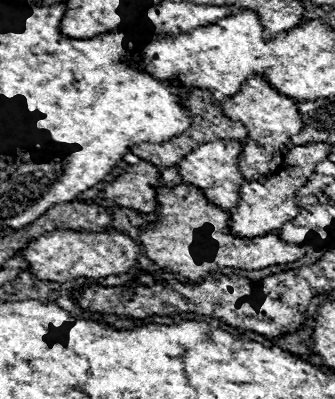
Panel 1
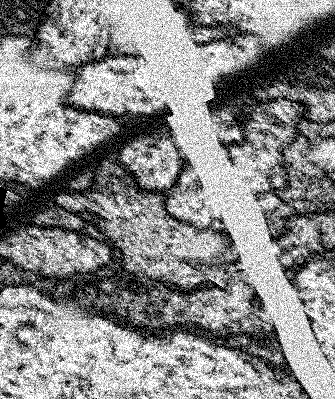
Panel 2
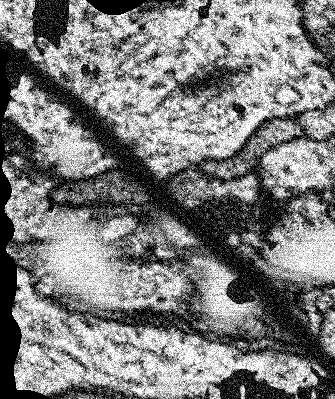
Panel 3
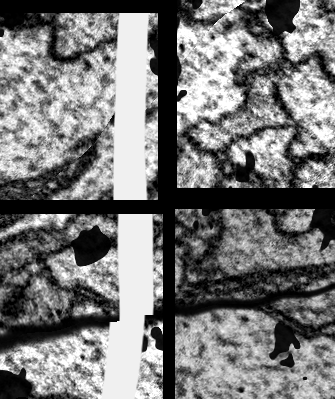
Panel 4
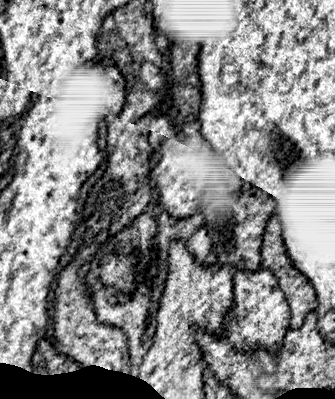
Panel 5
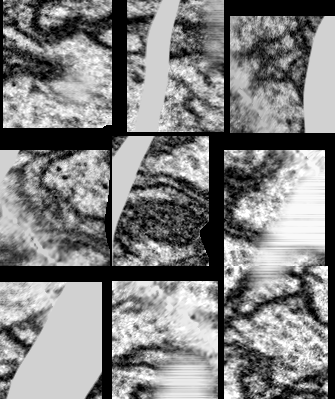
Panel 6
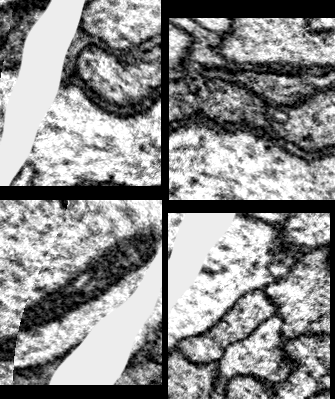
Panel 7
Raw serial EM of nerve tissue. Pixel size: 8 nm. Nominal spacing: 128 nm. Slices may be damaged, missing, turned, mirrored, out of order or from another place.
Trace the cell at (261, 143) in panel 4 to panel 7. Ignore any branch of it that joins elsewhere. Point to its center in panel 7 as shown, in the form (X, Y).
(261, 352)

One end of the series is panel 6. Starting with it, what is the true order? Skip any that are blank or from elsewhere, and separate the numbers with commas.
6, 2, 1, 4, 7, 5, 3

